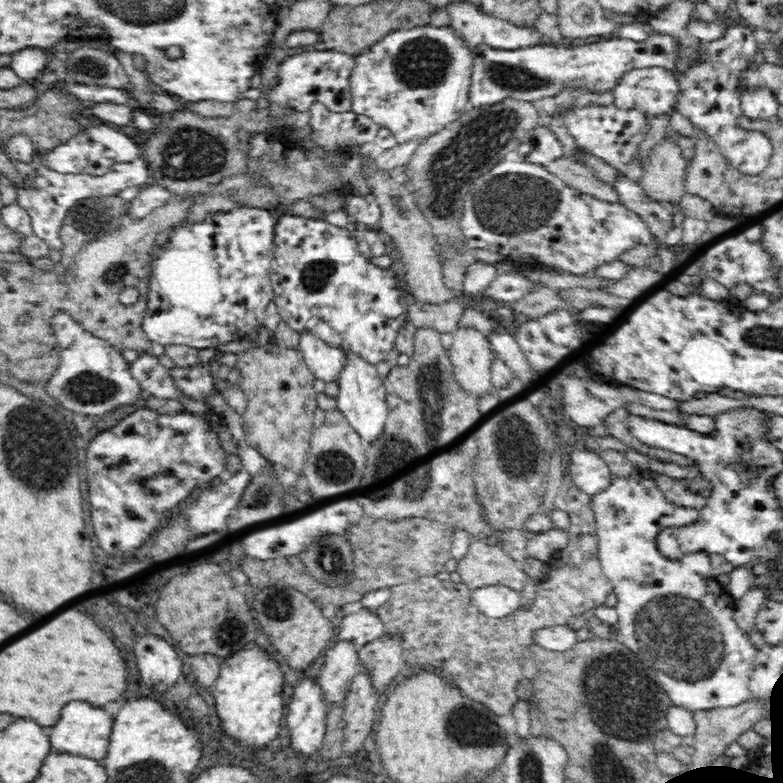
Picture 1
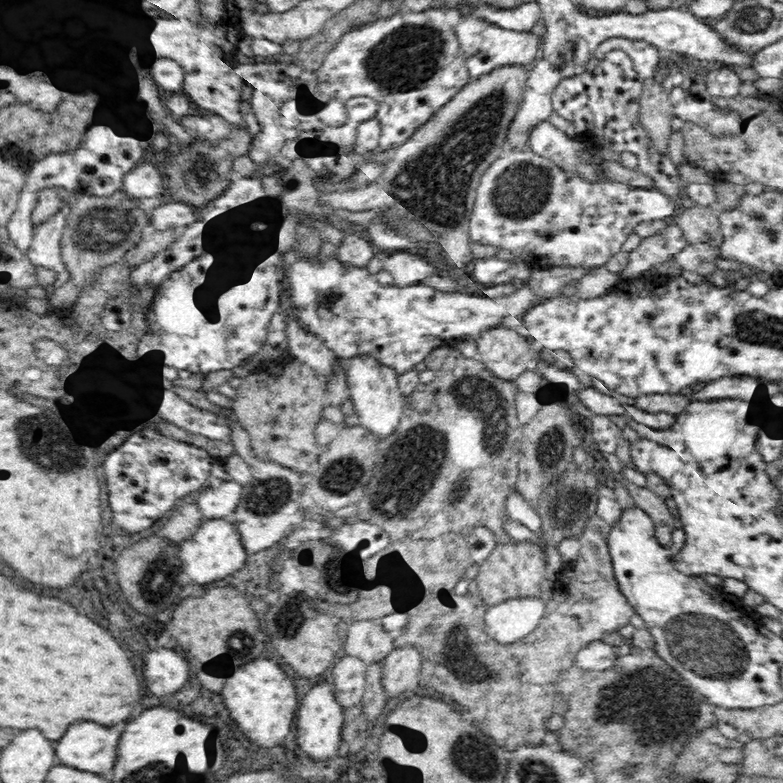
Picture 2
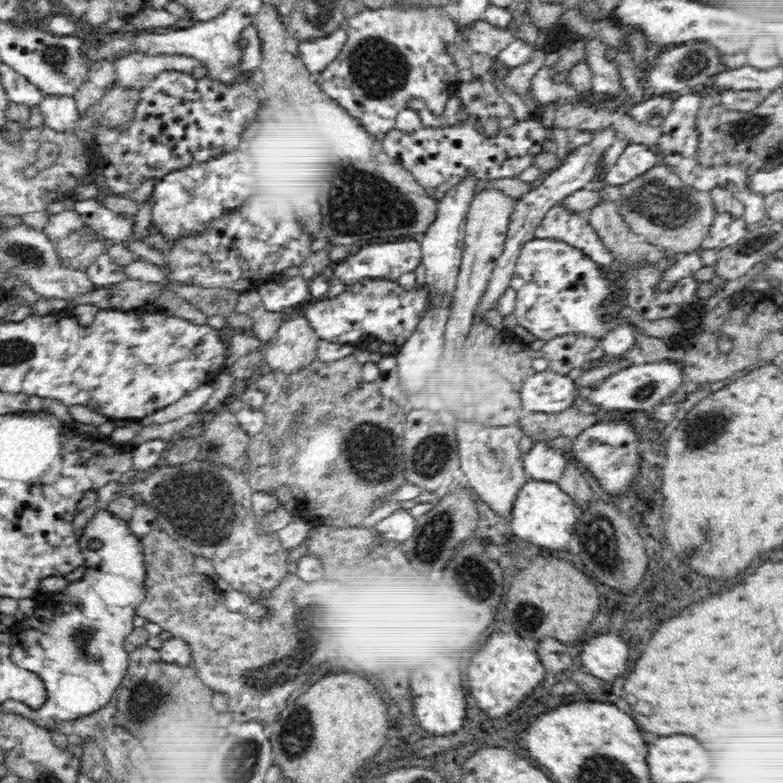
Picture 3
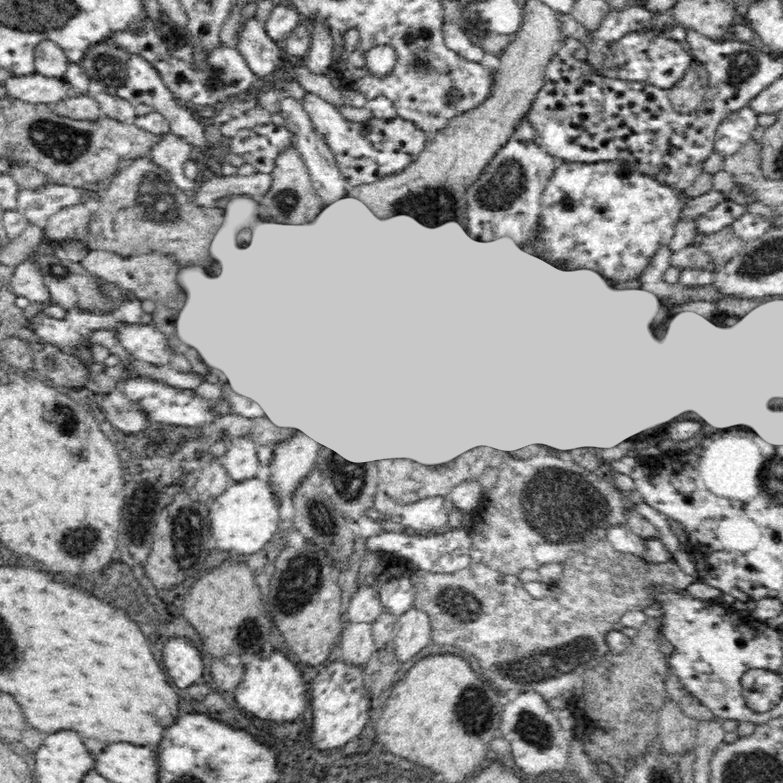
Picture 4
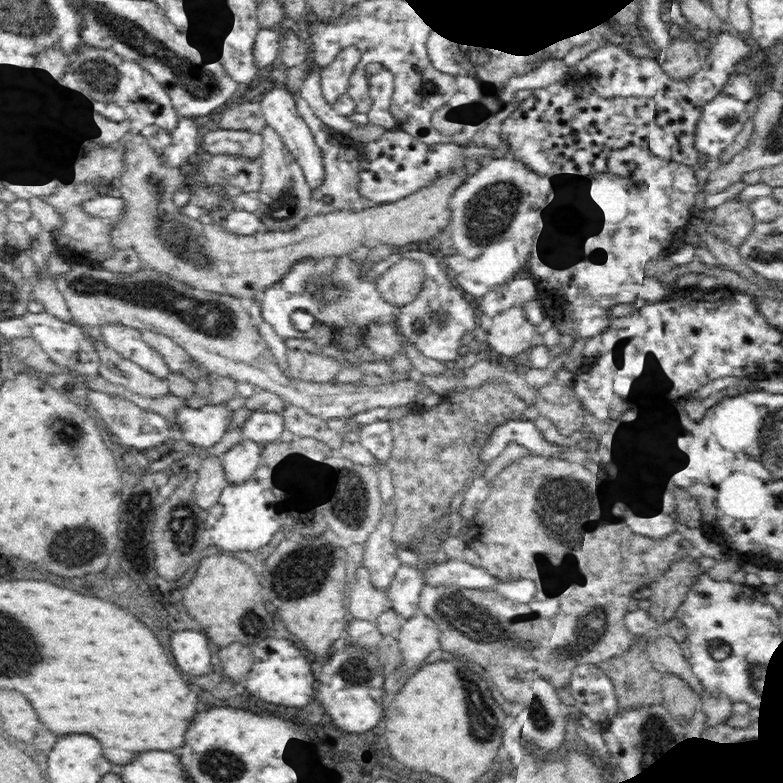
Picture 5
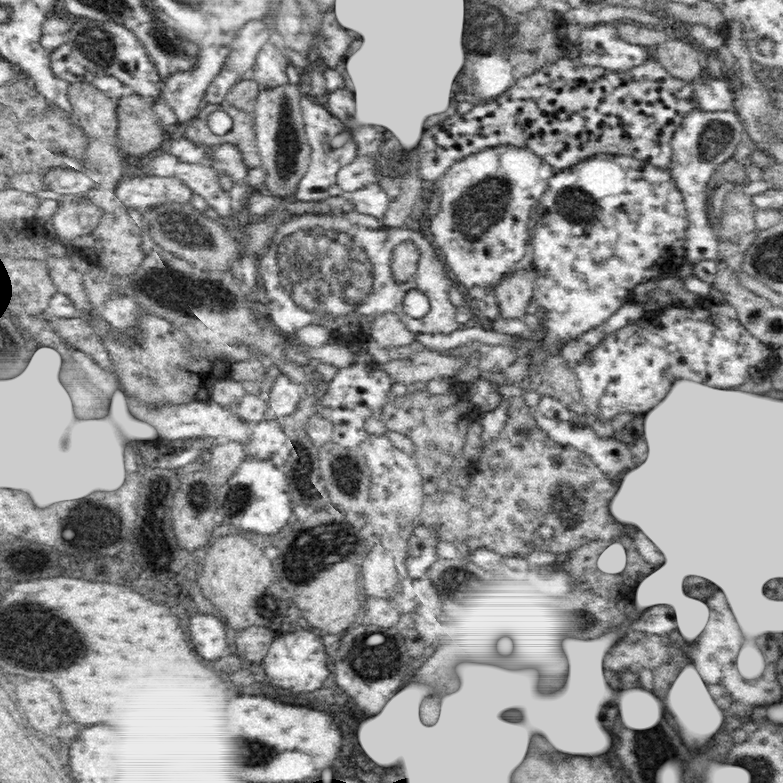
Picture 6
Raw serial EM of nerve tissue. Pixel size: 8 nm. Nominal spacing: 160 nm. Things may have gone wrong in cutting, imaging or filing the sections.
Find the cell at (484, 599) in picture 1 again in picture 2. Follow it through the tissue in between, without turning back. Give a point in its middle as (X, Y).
(511, 620)

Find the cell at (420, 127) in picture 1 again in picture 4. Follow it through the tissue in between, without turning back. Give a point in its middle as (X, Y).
(430, 85)

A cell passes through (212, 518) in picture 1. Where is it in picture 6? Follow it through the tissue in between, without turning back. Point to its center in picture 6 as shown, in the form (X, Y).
(268, 437)

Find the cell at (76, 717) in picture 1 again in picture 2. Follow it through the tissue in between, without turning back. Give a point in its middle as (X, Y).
(88, 747)

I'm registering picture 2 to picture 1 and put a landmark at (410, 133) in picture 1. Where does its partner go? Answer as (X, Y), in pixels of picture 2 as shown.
(396, 131)

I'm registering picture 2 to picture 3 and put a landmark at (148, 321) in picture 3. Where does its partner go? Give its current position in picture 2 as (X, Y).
(635, 296)

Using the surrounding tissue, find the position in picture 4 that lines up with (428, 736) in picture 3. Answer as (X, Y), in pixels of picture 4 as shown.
(335, 762)

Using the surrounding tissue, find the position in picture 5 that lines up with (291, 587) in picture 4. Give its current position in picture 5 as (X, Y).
(286, 592)

